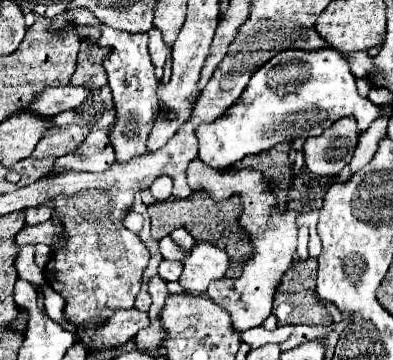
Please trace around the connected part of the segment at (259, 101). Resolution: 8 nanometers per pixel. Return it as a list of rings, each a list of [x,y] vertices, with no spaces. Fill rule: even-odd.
[[[323,47],[317,51],[295,51],[293,49],[293,51],[277,53],[271,61],[267,61],[267,65],[259,67],[253,73],[249,85],[245,87],[243,95],[239,97],[239,101],[235,105],[231,105],[213,123],[197,129],[199,159],[213,169],[227,169],[235,161],[241,161],[245,155],[261,153],[261,151],[271,149],[273,145],[277,145],[281,141],[295,141],[299,137],[301,139],[315,137],[327,125],[335,123],[341,117],[349,117],[349,115],[353,115],[357,119],[359,129],[365,131],[367,129],[367,115],[371,115],[371,111],[377,111],[377,109],[371,107],[373,103],[369,99],[359,97],[355,83],[357,83],[357,79],[351,73],[349,59],[335,49],[329,49],[329,47]]]

